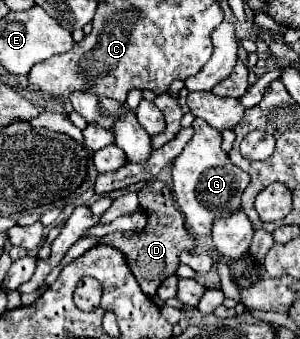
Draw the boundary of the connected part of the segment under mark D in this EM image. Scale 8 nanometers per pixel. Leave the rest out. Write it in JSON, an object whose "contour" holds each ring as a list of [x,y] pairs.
{"contour":[[[149,181],[141,191],[139,191],[139,204],[143,211],[147,212],[147,225],[143,231],[119,231],[113,235],[105,235],[101,243],[105,245],[113,245],[119,247],[119,251],[123,251],[127,255],[127,261],[131,265],[133,275],[137,277],[141,291],[149,297],[155,295],[157,287],[171,275],[175,275],[177,267],[179,267],[179,255],[183,251],[193,253],[197,243],[195,239],[189,235],[185,221],[181,217],[181,213],[177,211],[175,203],[173,203],[173,195],[171,189],[163,183],[163,181]]]}

